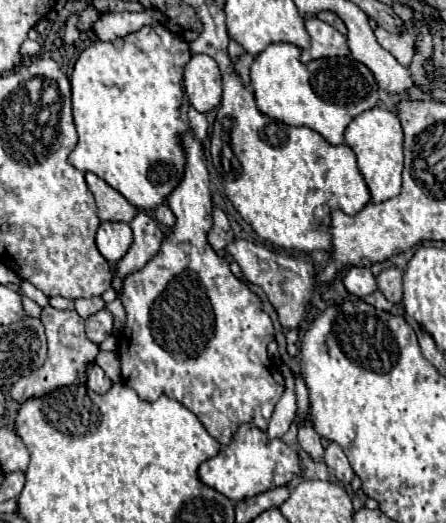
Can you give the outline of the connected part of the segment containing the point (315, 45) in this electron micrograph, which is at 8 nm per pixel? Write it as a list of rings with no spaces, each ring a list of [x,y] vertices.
[[[307,18],[305,30],[311,36],[311,46],[301,52],[301,62],[307,64],[315,58],[329,58],[329,56],[347,56],[347,40],[339,34],[333,26],[319,18]]]

